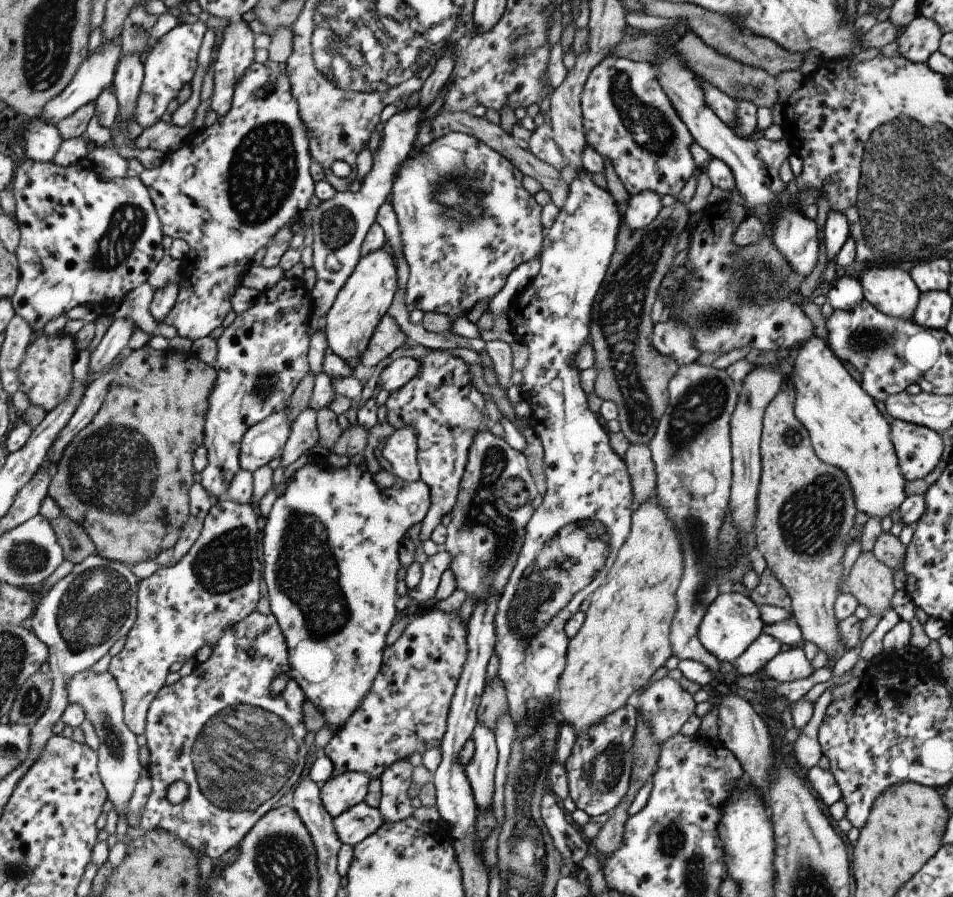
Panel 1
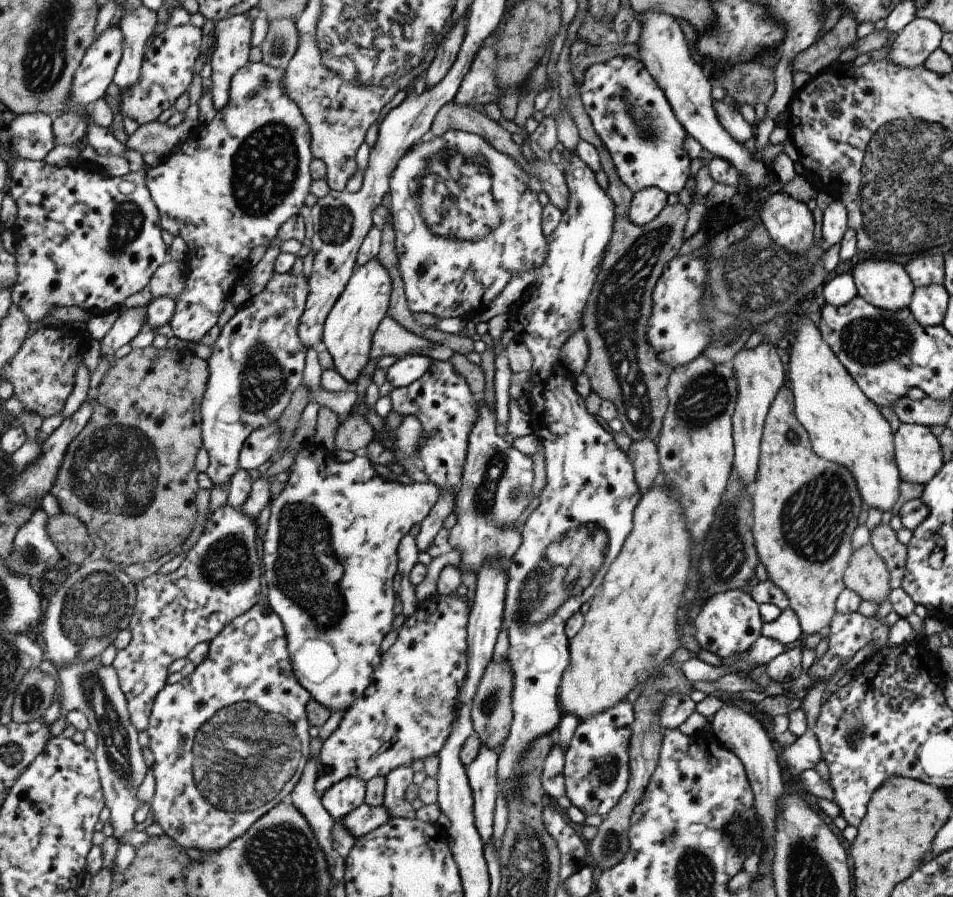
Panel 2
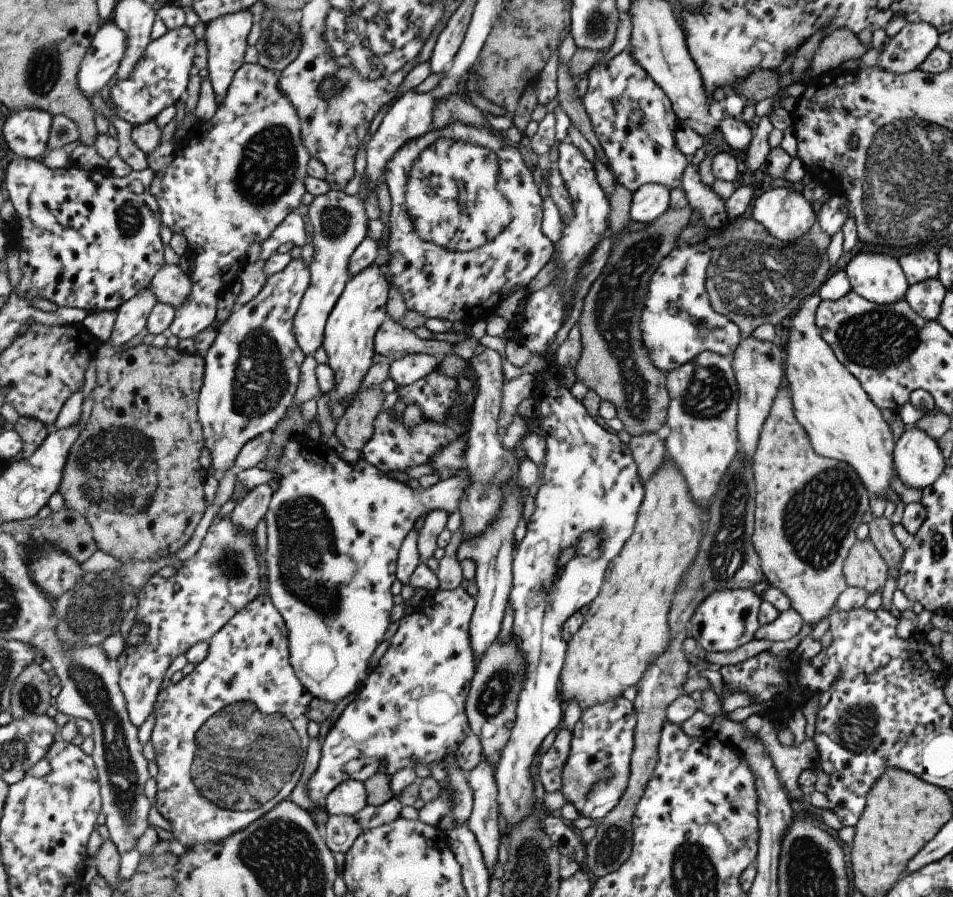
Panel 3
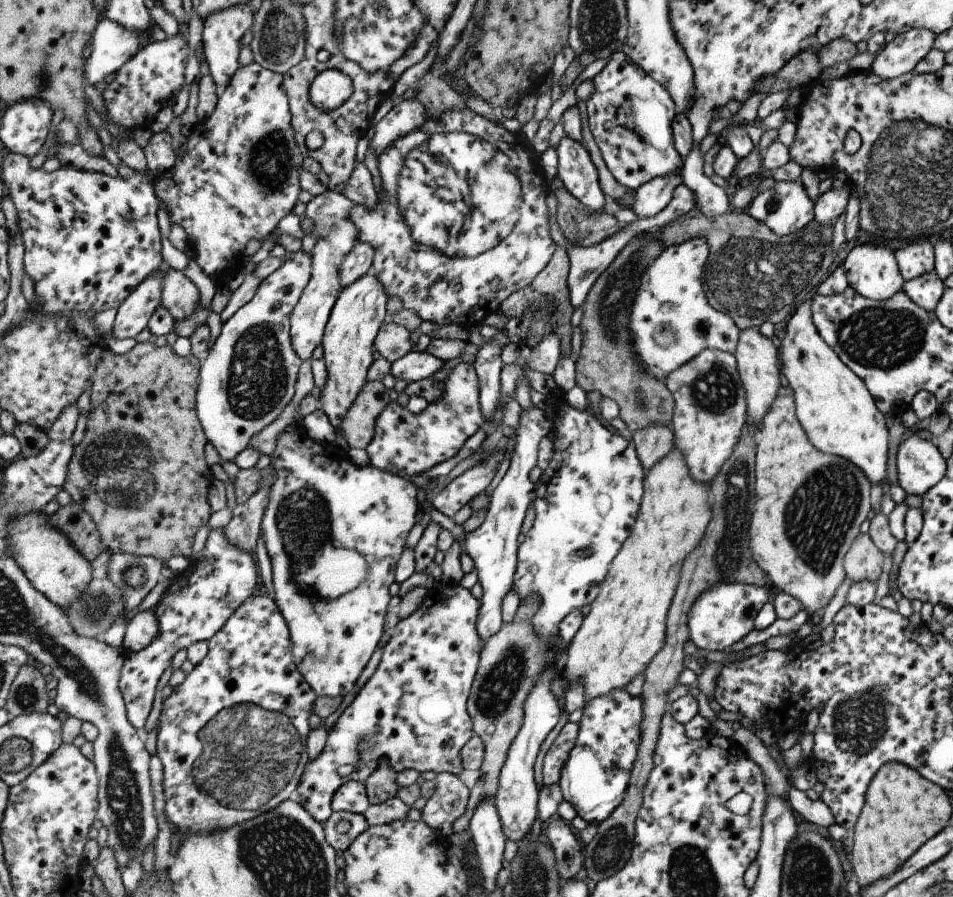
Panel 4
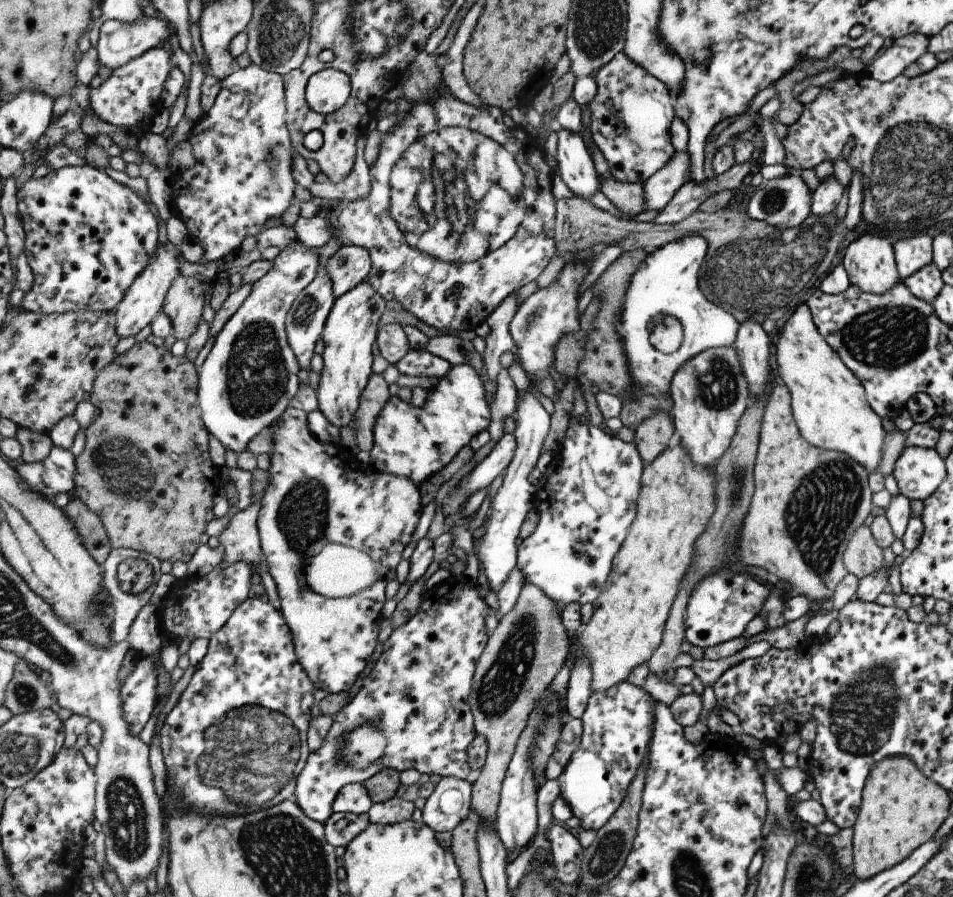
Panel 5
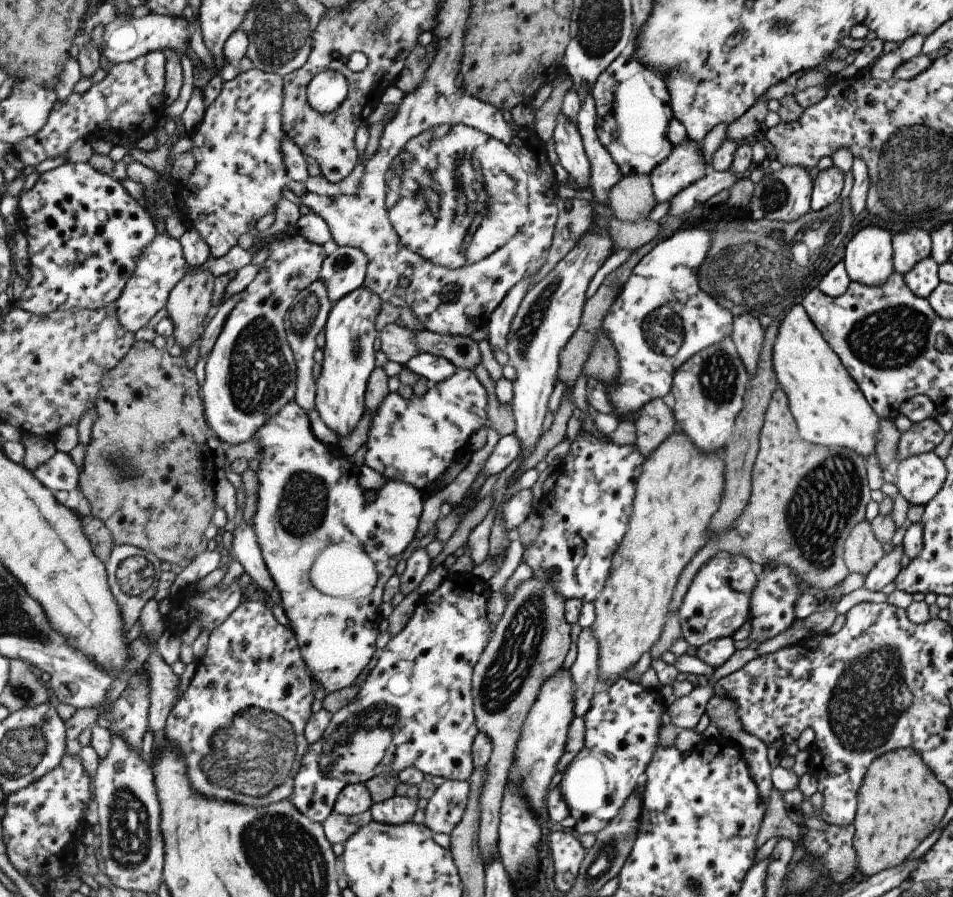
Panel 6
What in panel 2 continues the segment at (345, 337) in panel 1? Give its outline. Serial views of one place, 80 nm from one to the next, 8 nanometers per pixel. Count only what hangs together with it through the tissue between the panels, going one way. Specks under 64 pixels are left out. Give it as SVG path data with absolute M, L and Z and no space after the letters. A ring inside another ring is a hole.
M373 259L356 269L347 288L327 317L322 347L334 356L339 374L352 385L357 382L361 372L372 365L370 354L374 348L374 336L387 316L391 292L393 292L391 274L381 266L379 260Z

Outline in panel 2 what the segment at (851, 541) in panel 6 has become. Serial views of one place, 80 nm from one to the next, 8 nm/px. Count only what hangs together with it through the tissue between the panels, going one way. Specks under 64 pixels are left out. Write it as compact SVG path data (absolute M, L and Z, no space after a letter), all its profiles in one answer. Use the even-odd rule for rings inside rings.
M871 543L861 545L850 554L847 566L843 571L842 579L845 588L856 592L862 600L873 600L877 604L880 604L891 591L888 583L889 575L887 567L882 558L879 558Z

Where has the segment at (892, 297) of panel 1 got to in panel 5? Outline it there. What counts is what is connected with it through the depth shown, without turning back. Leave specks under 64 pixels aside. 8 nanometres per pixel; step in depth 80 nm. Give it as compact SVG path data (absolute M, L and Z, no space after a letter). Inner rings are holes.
M870 233L859 235L845 248L841 264L850 284L866 293L885 294L901 280L887 237Z

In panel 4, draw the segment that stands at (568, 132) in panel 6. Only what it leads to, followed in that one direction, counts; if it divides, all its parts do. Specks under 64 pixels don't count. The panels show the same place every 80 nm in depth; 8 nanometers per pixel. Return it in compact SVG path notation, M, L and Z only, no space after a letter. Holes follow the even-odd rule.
M567 135L560 138L554 150L557 160L556 177L571 197L587 207L592 214L603 211L603 197L597 183L597 171L586 148Z

